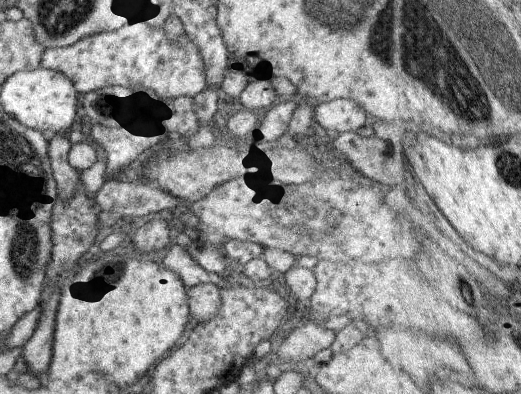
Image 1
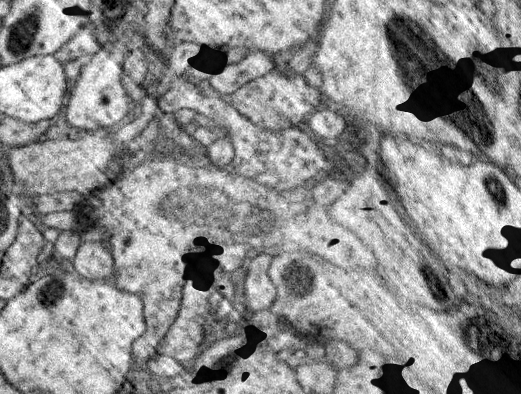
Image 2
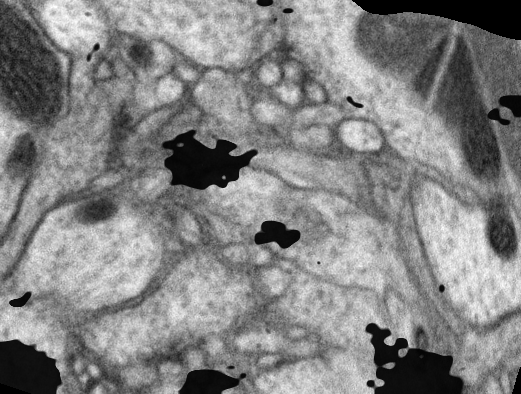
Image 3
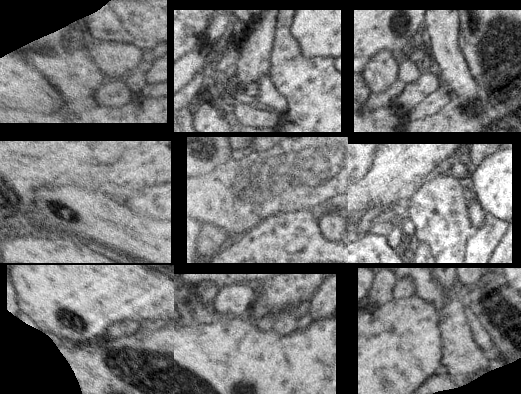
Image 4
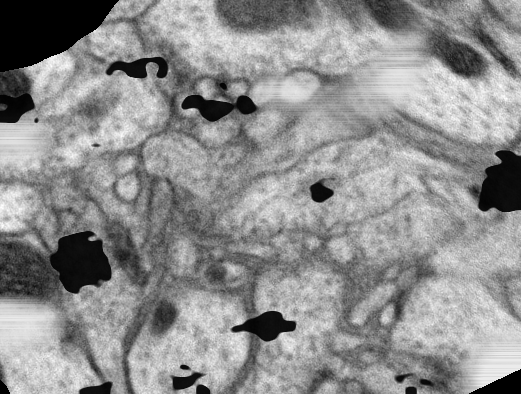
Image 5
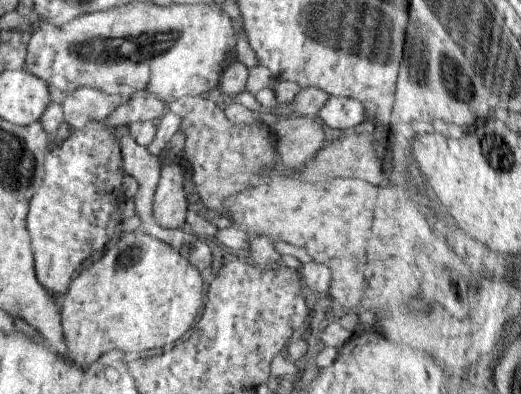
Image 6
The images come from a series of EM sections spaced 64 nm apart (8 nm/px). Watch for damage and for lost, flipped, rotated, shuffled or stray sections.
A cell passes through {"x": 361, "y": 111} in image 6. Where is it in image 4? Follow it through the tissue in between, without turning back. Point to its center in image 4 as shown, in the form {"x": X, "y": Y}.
{"x": 235, "y": 299}

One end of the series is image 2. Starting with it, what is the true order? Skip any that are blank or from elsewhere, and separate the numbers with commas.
2, 4, 1, 3, 5, 6

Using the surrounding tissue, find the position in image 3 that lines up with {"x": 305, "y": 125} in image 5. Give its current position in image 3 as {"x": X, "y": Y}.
{"x": 340, "y": 167}

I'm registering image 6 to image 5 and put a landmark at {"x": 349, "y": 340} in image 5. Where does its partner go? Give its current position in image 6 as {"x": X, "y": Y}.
{"x": 279, "y": 364}

